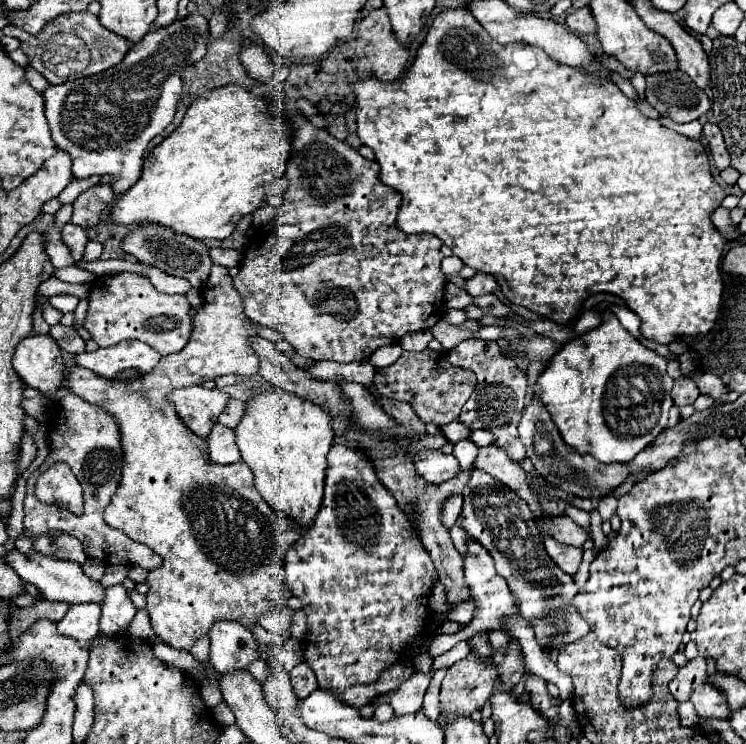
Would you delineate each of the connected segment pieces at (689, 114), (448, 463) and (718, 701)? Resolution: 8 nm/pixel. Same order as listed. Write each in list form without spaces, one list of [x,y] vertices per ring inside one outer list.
[[[668,71],[646,77],[646,101],[678,123],[698,119],[710,109],[710,99],[686,73]]]
[[[420,451],[414,457],[414,465],[416,465],[416,473],[426,483],[432,483],[432,485],[440,485],[452,479],[460,471],[456,457],[446,455],[442,451]]]
[[[708,683],[696,687],[690,695],[690,701],[702,719],[726,719],[730,715],[726,695]]]

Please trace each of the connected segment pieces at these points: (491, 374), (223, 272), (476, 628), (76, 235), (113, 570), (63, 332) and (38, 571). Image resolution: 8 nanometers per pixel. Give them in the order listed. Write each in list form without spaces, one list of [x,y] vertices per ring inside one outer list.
[[[468,339],[450,349],[448,361],[452,365],[472,369],[478,379],[474,395],[470,395],[470,399],[462,407],[460,421],[470,429],[490,431],[496,437],[496,445],[502,447],[516,463],[522,463],[526,459],[526,449],[518,439],[516,427],[522,417],[522,409],[526,405],[526,375],[516,367],[516,361],[510,357],[506,359],[496,341],[480,341],[480,339]]]
[[[214,265],[212,267],[212,273],[208,277],[208,281],[202,285],[204,289],[204,305],[202,309],[198,309],[196,317],[194,317],[194,329],[192,329],[192,337],[190,341],[186,343],[186,347],[174,355],[166,355],[160,359],[158,367],[154,367],[154,371],[150,371],[150,375],[144,375],[142,379],[136,379],[134,383],[120,383],[120,381],[110,381],[110,379],[104,379],[104,377],[98,377],[94,375],[92,371],[86,371],[78,365],[74,365],[68,373],[68,379],[66,379],[66,387],[80,395],[84,401],[88,403],[94,403],[94,405],[100,405],[102,409],[106,409],[118,423],[120,427],[120,435],[122,435],[122,447],[124,447],[124,467],[122,467],[122,481],[120,481],[120,487],[118,491],[114,493],[110,505],[106,507],[104,511],[104,521],[114,527],[114,529],[120,529],[124,531],[130,539],[138,541],[138,543],[144,543],[148,545],[154,553],[158,553],[164,563],[162,567],[158,569],[152,569],[146,577],[146,585],[148,585],[148,593],[146,593],[146,611],[150,615],[150,621],[152,621],[152,627],[156,631],[156,635],[176,647],[176,649],[190,649],[194,645],[196,639],[208,635],[208,629],[214,621],[218,619],[228,619],[228,621],[238,621],[242,623],[246,629],[254,629],[258,625],[258,619],[266,613],[266,611],[278,611],[282,607],[288,605],[288,599],[292,597],[292,591],[290,587],[286,587],[286,573],[284,573],[284,555],[286,555],[286,549],[304,533],[296,527],[294,521],[290,519],[282,519],[276,511],[272,511],[272,507],[268,507],[268,503],[262,499],[262,495],[258,495],[254,483],[252,483],[252,471],[250,467],[246,467],[246,463],[238,461],[236,465],[216,465],[210,461],[208,457],[208,451],[206,451],[206,441],[200,439],[198,435],[194,435],[192,431],[188,431],[188,427],[180,421],[180,417],[176,415],[174,407],[170,403],[166,403],[166,395],[174,389],[180,389],[180,387],[190,387],[190,385],[202,385],[204,381],[208,379],[216,379],[220,375],[228,375],[228,373],[234,373],[234,375],[256,375],[258,373],[258,355],[252,351],[250,347],[250,341],[248,337],[250,335],[256,335],[256,329],[254,329],[254,323],[248,321],[248,317],[244,315],[244,303],[242,303],[242,297],[238,295],[238,291],[234,289],[232,285],[232,277],[228,275],[228,269],[226,267],[220,267],[220,265]]]
[[[470,539],[468,543],[468,555],[464,557],[464,575],[466,575],[466,583],[472,591],[472,599],[474,603],[478,605],[478,611],[476,611],[476,617],[474,621],[466,625],[462,630],[454,634],[441,634],[433,637],[428,653],[432,658],[449,651],[456,644],[463,640],[468,640],[472,635],[485,631],[506,631],[508,635],[512,635],[520,645],[522,645],[522,651],[524,651],[524,659],[526,659],[526,669],[528,671],[534,671],[534,675],[542,677],[544,681],[548,683],[554,683],[558,685],[560,691],[560,699],[570,699],[574,691],[574,685],[570,675],[562,673],[554,661],[546,659],[546,655],[542,653],[540,645],[536,643],[536,637],[534,637],[534,631],[532,627],[518,615],[518,599],[514,599],[514,595],[510,595],[510,587],[506,583],[506,579],[502,579],[496,569],[494,569],[494,561],[490,559],[490,553],[478,545],[474,539]]]
[[[66,223],[64,229],[62,229],[62,239],[68,245],[74,261],[80,261],[84,257],[84,245],[88,241],[86,231],[80,229],[80,227],[76,227],[76,225],[72,225],[72,223]]]
[[[108,565],[105,573],[100,581],[105,588],[122,584],[124,579],[128,576],[128,567]]]
[[[52,325],[50,327],[50,337],[58,343],[60,349],[72,353],[72,355],[78,355],[80,351],[84,351],[86,343],[84,339],[72,329],[72,327],[64,327],[64,325]]]
[[[12,549],[6,555],[6,561],[10,563],[10,567],[16,571],[16,575],[26,581],[32,583],[34,587],[40,589],[40,593],[44,595],[44,599],[48,601],[66,601],[66,603],[102,603],[102,595],[104,595],[104,587],[98,581],[88,579],[82,573],[82,567],[78,563],[72,561],[62,561],[62,559],[54,559],[48,555],[42,555],[38,551],[32,551],[30,555],[22,555],[20,551]]]

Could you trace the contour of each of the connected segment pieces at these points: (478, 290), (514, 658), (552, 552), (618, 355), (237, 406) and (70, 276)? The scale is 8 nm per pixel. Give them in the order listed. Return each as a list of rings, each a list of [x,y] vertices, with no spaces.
[[[478,271],[474,277],[470,277],[470,279],[464,281],[464,289],[466,289],[466,293],[470,293],[472,297],[486,295],[486,293],[494,293],[496,287],[498,287],[498,285],[496,285],[496,281],[492,279],[492,275],[480,273],[480,271]]]
[[[516,641],[508,643],[508,651],[494,651],[492,659],[498,663],[498,679],[516,685],[524,675],[524,661],[520,653],[520,645]]]
[[[544,537],[544,549],[552,557],[552,561],[568,575],[574,575],[580,561],[582,561],[582,549],[562,545],[554,537]]]
[[[606,311],[600,327],[572,339],[558,355],[554,355],[548,369],[534,385],[534,397],[538,397],[550,413],[566,445],[578,453],[596,457],[600,463],[628,463],[666,429],[668,411],[674,405],[670,397],[672,383],[672,377],[666,373],[666,359],[640,345],[620,325],[616,315]]]
[[[236,399],[236,403],[228,403],[226,415],[220,415],[220,423],[234,429],[236,423],[238,423],[238,421],[242,419],[242,415],[244,415],[244,407],[246,407],[246,403],[244,403],[244,401],[238,401],[238,399]]]
[[[75,265],[59,269],[56,268],[52,276],[60,279],[60,281],[66,281],[66,283],[90,283],[90,281],[96,277],[96,275],[92,275],[92,273],[88,273],[87,270]]]

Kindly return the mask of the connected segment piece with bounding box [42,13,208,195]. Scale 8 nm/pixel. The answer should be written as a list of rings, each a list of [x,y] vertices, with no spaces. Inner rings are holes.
[[[190,13],[184,21],[174,21],[168,27],[150,31],[142,39],[142,43],[134,45],[128,55],[118,65],[106,69],[106,73],[80,77],[74,81],[66,81],[64,85],[50,85],[42,93],[46,99],[46,119],[52,129],[52,139],[60,149],[68,151],[72,159],[74,179],[86,179],[92,175],[112,175],[112,189],[118,195],[138,181],[142,171],[142,155],[148,141],[162,133],[164,127],[170,125],[174,119],[176,103],[182,93],[182,71],[204,57],[206,43],[208,21],[198,13]]]

